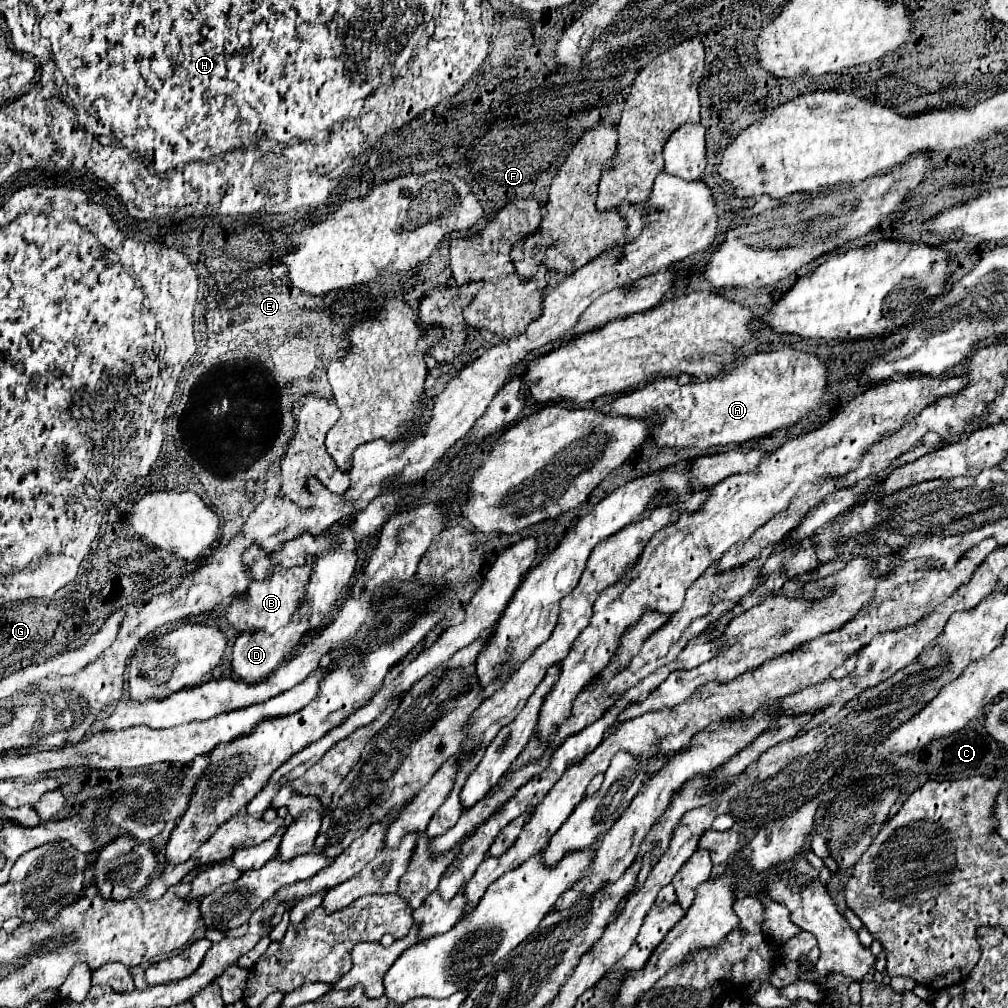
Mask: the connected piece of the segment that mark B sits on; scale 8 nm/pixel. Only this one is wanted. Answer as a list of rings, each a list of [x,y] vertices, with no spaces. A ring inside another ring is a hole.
[[[303,565],[303,567],[291,567],[291,569],[283,569],[283,567],[273,567],[269,571],[269,577],[265,581],[253,581],[247,589],[247,603],[241,601],[233,601],[229,605],[229,609],[225,611],[225,619],[227,623],[237,629],[239,633],[249,631],[249,633],[267,633],[273,635],[277,629],[285,627],[291,623],[293,613],[299,605],[299,597],[305,591],[305,585],[309,581],[311,575],[311,565]]]

